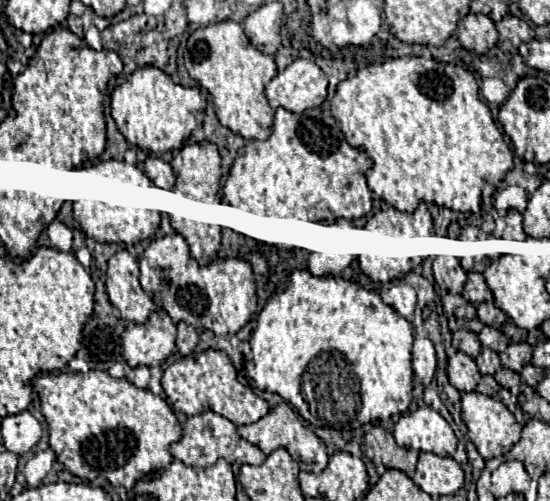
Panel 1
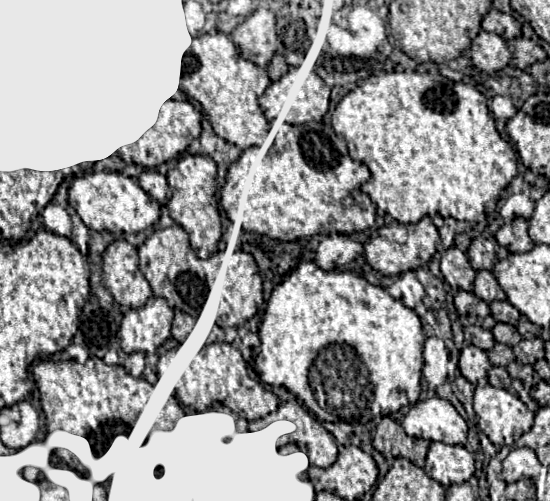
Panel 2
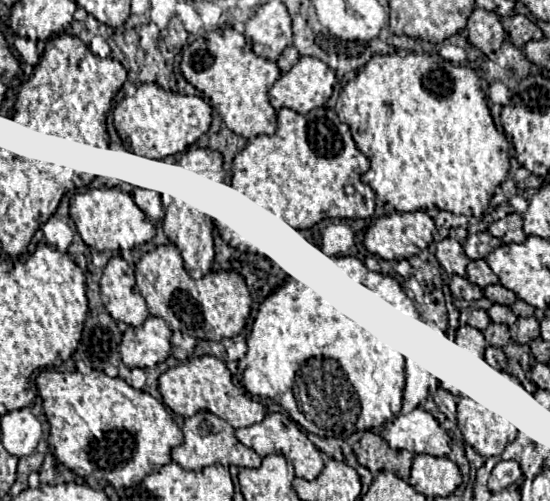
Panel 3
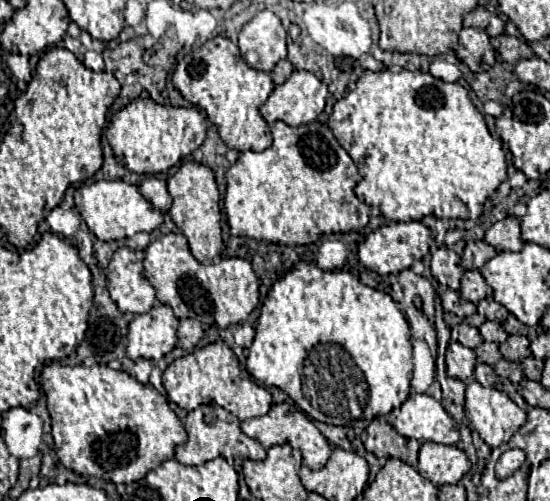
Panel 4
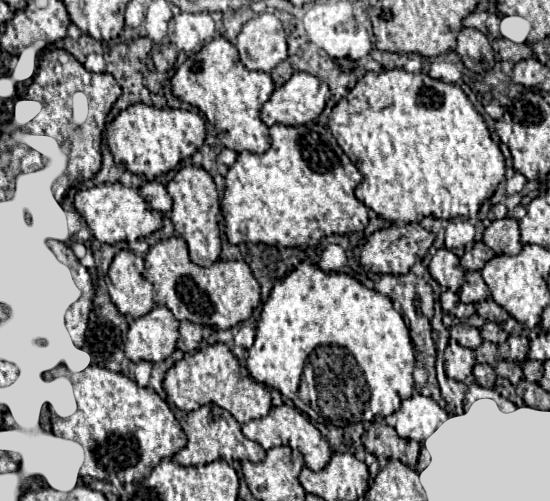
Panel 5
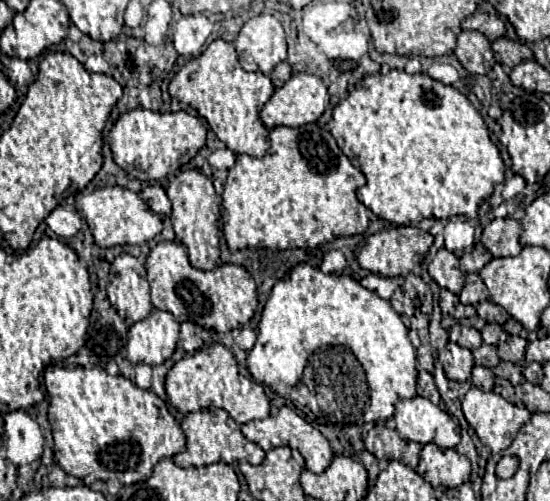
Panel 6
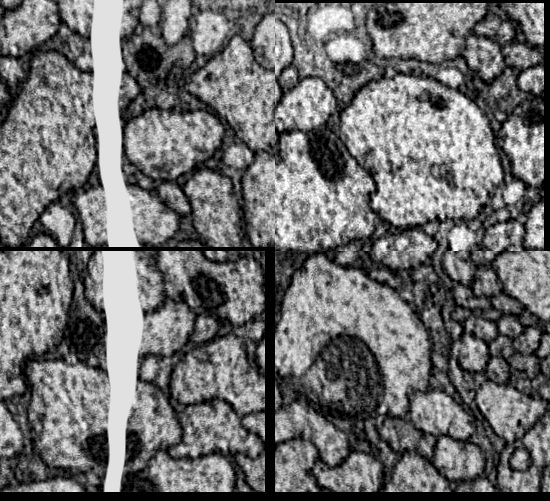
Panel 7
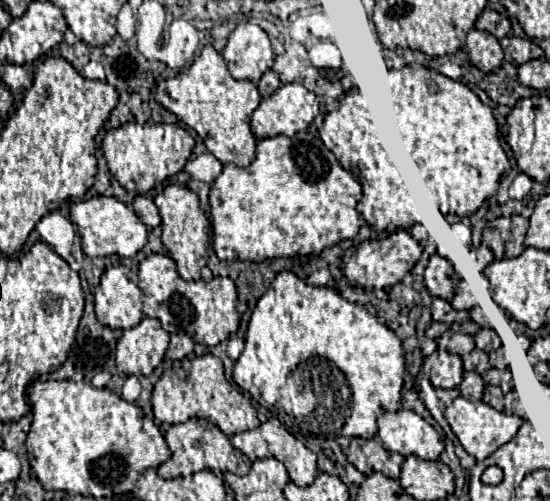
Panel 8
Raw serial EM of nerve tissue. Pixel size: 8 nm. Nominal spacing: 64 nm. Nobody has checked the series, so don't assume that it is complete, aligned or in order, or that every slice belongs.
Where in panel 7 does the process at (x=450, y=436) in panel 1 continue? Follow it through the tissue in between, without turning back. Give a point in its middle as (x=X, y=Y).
(x=434, y=413)

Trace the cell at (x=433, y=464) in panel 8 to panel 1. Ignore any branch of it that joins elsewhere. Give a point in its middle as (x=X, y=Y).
(x=439, y=476)

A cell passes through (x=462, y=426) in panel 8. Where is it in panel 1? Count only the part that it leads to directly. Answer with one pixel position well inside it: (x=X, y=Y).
(x=495, y=431)

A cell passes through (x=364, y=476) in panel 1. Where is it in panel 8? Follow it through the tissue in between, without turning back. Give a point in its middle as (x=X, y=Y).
(x=327, y=500)

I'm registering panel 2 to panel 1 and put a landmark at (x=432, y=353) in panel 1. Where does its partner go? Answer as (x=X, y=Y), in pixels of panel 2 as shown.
(x=445, y=346)

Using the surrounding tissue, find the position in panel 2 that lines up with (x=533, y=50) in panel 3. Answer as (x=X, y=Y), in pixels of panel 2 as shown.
(x=538, y=72)

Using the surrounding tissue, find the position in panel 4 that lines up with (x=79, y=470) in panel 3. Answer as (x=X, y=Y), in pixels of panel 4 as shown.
(x=80, y=468)

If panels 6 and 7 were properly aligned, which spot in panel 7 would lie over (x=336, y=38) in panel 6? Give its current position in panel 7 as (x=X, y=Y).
(x=339, y=41)

